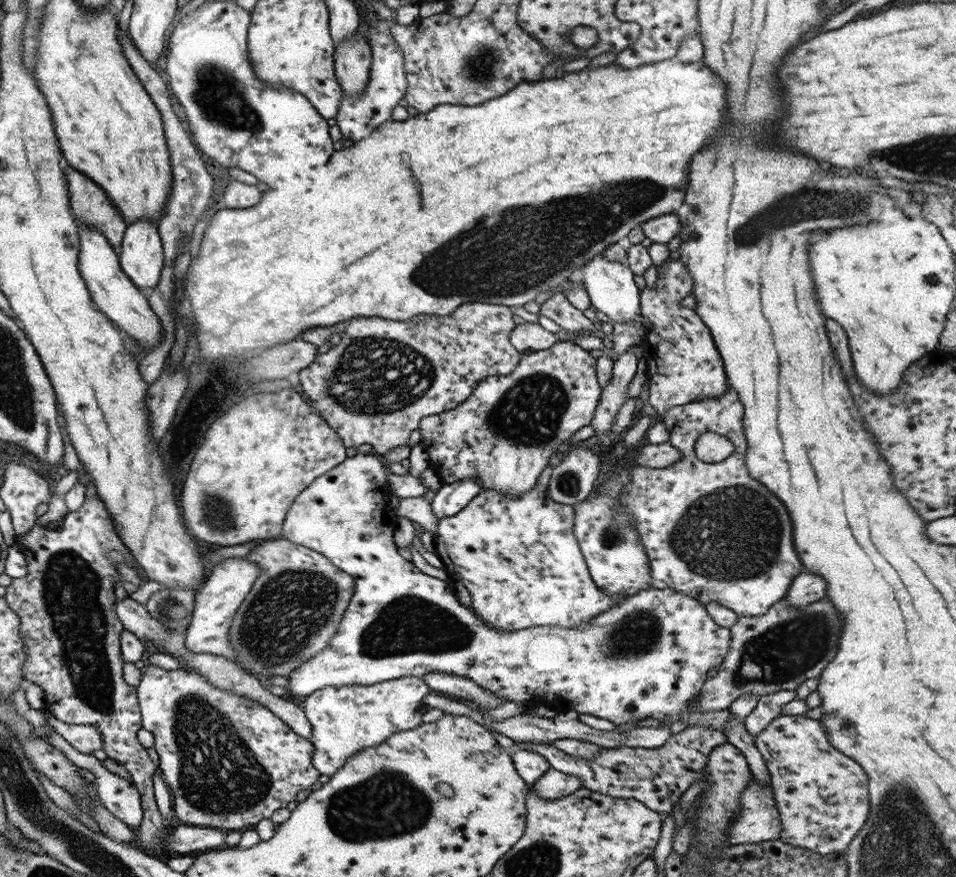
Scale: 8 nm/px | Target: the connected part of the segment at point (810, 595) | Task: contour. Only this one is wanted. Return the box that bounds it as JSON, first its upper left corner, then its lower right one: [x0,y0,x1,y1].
[782,570,825,609]

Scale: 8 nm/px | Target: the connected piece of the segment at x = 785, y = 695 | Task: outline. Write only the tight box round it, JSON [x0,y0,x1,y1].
[743,690,796,735]

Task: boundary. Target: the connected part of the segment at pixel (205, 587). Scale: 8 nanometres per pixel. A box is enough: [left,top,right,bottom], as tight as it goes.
[184,557,257,662]

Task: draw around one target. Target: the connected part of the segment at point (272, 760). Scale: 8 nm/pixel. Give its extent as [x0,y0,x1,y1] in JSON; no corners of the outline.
[136,664,319,832]

